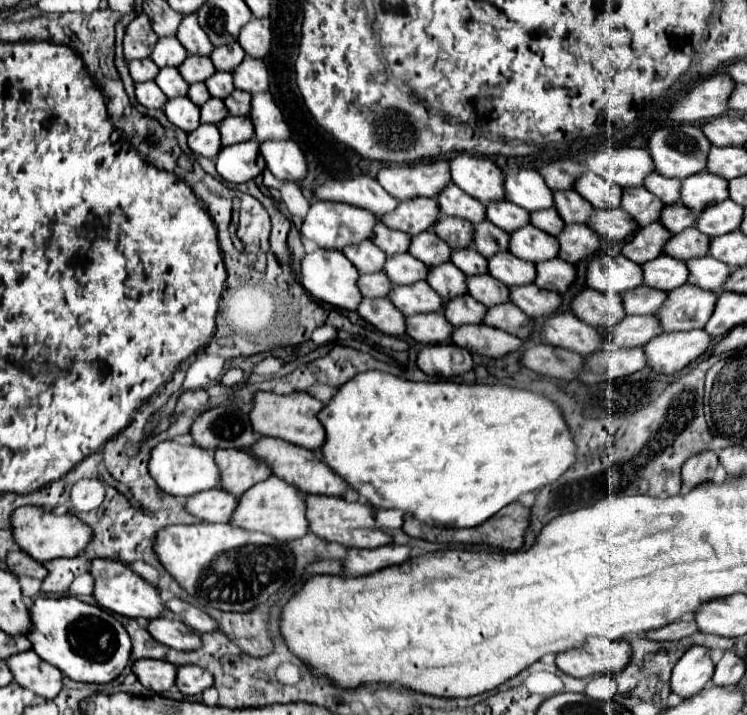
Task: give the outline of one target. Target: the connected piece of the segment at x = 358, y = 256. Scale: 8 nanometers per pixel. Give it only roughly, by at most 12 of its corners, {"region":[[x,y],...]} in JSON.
{"region":[[371,239],[347,245],[343,255],[361,271],[383,271],[385,253]]}

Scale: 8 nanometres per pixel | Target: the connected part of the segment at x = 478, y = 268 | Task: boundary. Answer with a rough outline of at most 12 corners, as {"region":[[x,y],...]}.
{"region":[[455,249],[451,261],[465,273],[487,273],[475,249]]}

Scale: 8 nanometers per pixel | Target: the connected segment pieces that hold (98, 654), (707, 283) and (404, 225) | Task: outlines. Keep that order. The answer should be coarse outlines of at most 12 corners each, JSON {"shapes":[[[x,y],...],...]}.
{"shapes":[[[37,597],[33,651],[69,679],[109,683],[127,629],[75,597]],[[709,255],[687,259],[687,283],[719,291],[731,269]],[[435,199],[399,201],[381,215],[391,229],[415,235],[431,229]]]}

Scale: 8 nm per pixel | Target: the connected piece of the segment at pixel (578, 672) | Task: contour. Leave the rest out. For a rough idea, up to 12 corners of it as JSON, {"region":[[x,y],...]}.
{"region":[[591,637],[583,649],[559,653],[565,675],[615,675],[629,665],[625,639]]}

